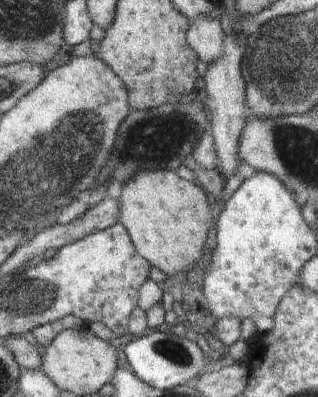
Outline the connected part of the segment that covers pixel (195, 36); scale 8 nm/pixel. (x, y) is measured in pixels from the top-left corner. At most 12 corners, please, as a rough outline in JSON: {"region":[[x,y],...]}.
{"region":[[218,20],[190,22],[186,42],[207,66],[222,58],[224,33]]}

